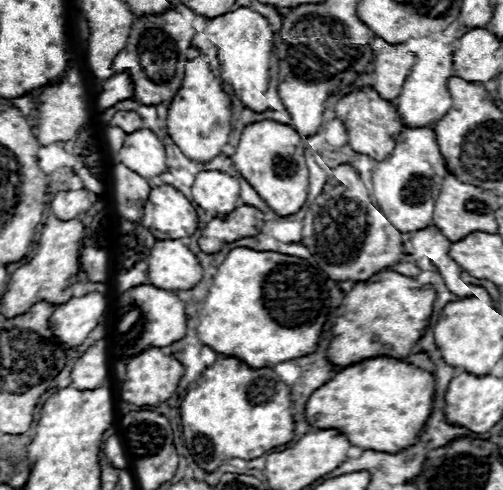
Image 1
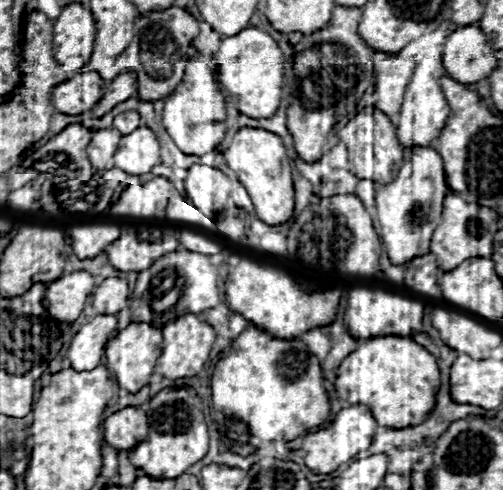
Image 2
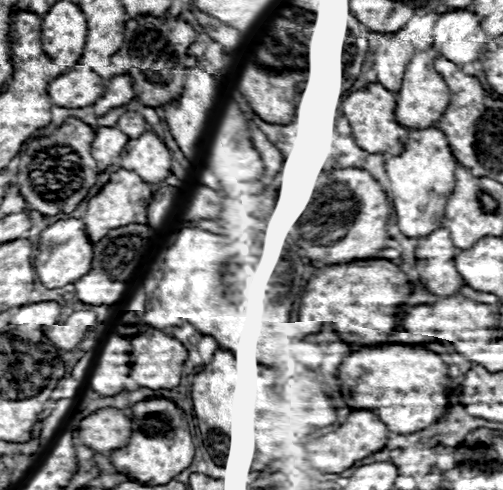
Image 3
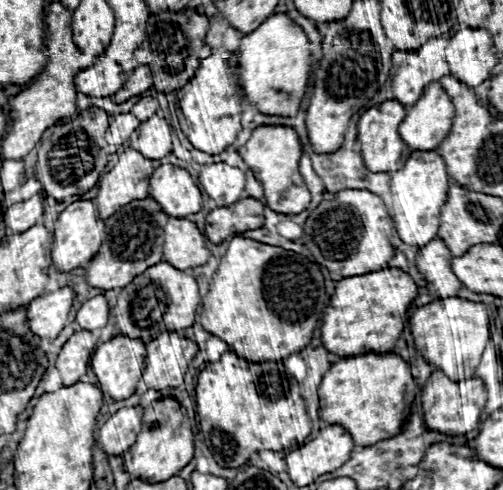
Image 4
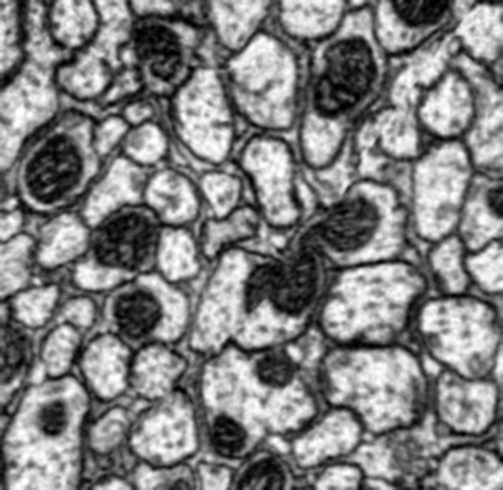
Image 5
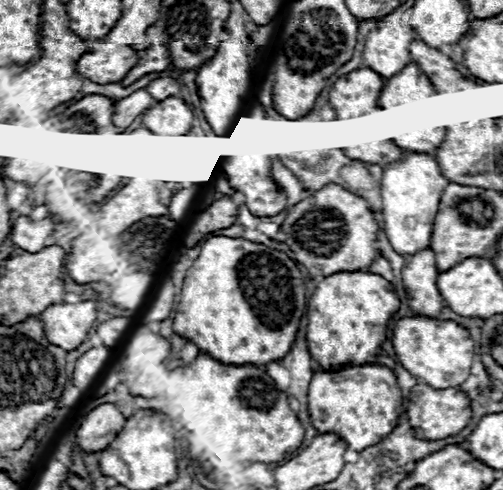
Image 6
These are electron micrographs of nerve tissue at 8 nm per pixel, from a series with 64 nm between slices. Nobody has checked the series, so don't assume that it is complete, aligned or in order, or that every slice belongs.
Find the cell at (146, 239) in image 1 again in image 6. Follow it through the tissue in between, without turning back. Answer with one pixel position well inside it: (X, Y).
(150, 256)

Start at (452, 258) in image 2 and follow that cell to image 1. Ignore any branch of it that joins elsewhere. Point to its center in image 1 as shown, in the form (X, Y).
(464, 207)

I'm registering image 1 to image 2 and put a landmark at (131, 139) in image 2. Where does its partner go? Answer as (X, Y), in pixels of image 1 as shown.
(135, 139)

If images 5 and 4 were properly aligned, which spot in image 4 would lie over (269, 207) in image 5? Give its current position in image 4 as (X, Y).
(274, 199)

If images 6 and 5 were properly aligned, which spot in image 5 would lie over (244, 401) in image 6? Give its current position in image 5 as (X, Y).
(261, 381)

